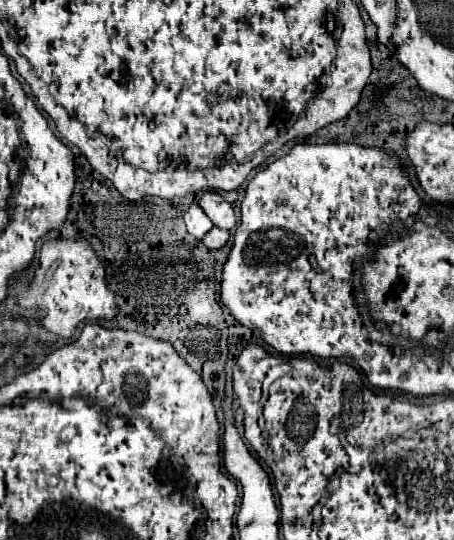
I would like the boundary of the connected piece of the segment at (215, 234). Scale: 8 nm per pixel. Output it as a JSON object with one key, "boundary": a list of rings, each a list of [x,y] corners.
{"boundary":[[[213,227],[205,237],[203,237],[203,243],[209,247],[209,249],[221,249],[229,239],[229,231],[225,229],[219,229],[219,227]]]}

